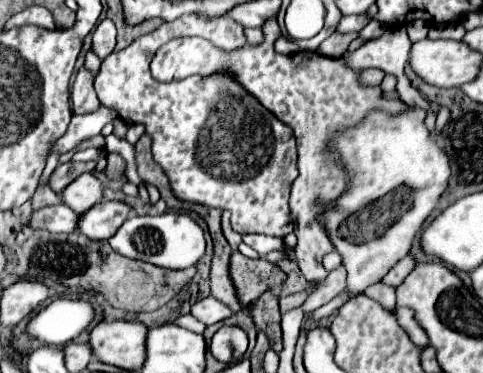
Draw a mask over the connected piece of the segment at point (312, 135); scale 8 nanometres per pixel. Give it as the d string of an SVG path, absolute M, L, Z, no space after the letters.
M276 17L268 19L262 27L264 41L258 45L246 43L240 49L224 51L200 37L182 37L174 39L158 49L152 59L152 75L158 81L170 83L190 75L228 75L236 79L250 95L254 95L268 111L294 129L298 143L298 177L292 183L290 211L296 221L296 261L312 285L320 285L328 271L322 267L322 257L332 251L332 243L324 227L316 221L320 215L320 201L334 201L344 191L344 173L340 171L336 159L326 153L328 141L336 135L340 127L352 127L364 119L372 109L382 109L390 113L400 113L406 105L400 99L386 101L380 97L380 87L362 87L358 83L358 71L344 67L342 59L330 59L314 51L298 51L296 55L280 55L274 49L276 39L280 37L280 27Z

